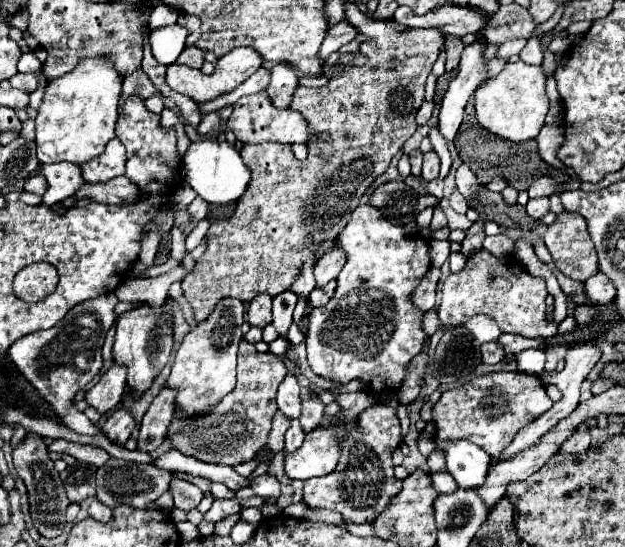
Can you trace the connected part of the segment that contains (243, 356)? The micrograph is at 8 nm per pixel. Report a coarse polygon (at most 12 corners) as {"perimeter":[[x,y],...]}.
{"perimeter":[[247,339],[237,387],[203,415],[175,409],[167,439],[205,463],[251,461],[287,367]]}

